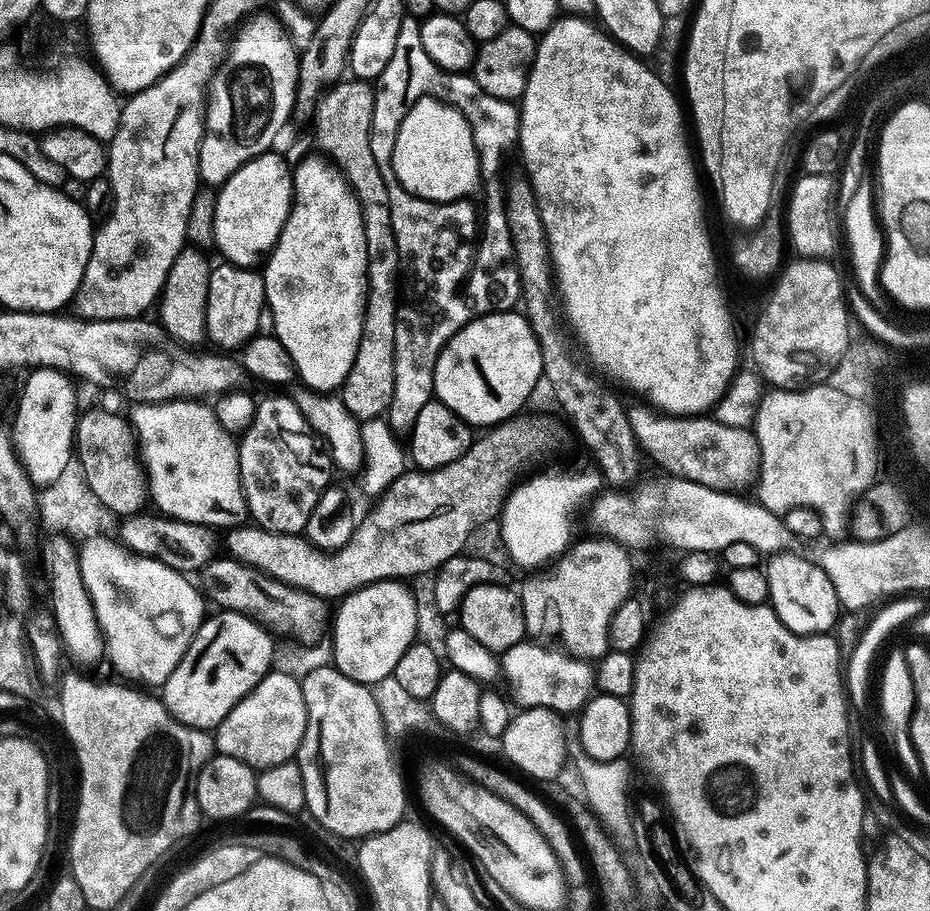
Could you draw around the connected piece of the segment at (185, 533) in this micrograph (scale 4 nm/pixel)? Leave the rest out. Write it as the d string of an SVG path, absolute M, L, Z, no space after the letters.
M163 514L144 515L129 515L125 519L128 521L120 528L119 543L129 552L138 556L148 556L183 574L197 573L200 568L212 561L214 532L207 524L191 524L185 520L173 520Z

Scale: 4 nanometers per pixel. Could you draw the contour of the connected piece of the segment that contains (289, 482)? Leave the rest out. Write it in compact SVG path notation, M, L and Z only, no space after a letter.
M291 395L261 399L250 426L239 437L238 447L240 481L255 527L303 533L310 510L318 506L318 498L330 486L328 479L334 473L334 465L295 399Z

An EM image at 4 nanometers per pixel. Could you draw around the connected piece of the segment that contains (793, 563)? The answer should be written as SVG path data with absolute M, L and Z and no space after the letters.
M782 552L771 557L766 564L768 573L768 599L778 618L799 636L828 634L836 624L836 615L842 612L830 578L820 569L815 559L807 560L796 552Z

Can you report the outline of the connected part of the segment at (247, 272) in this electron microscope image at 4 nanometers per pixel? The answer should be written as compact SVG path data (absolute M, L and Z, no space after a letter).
M220 262L208 274L208 297L206 298L206 336L217 344L217 349L239 349L249 338L261 331L260 319L266 316L264 277L252 268L239 268L236 264Z

